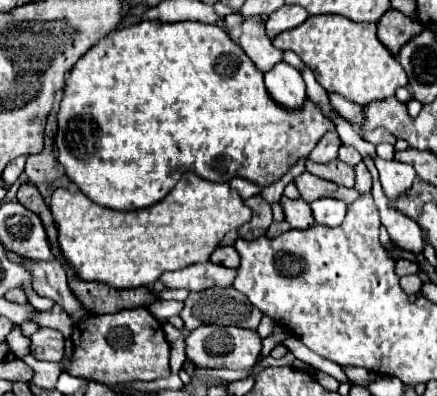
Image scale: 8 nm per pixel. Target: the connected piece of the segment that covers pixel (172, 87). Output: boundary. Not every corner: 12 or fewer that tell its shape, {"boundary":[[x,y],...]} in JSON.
{"boundary":[[143,20],[71,70],[65,174],[137,210],[193,170],[275,184],[335,122],[217,24]]}

